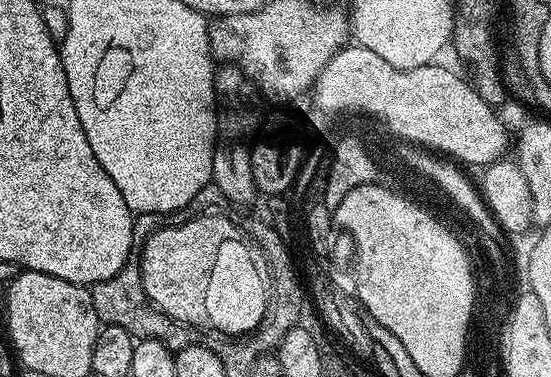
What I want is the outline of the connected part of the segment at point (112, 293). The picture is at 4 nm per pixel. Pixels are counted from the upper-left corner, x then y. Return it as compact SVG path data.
M138 265L123 266L109 280L101 280L90 287L93 308L97 308L97 316L103 326L125 328L132 338L138 340L148 338L165 344L172 352L186 346L206 346L208 335L202 329L192 328L174 322L168 314L162 314L147 299L145 288L141 284L141 272Z

